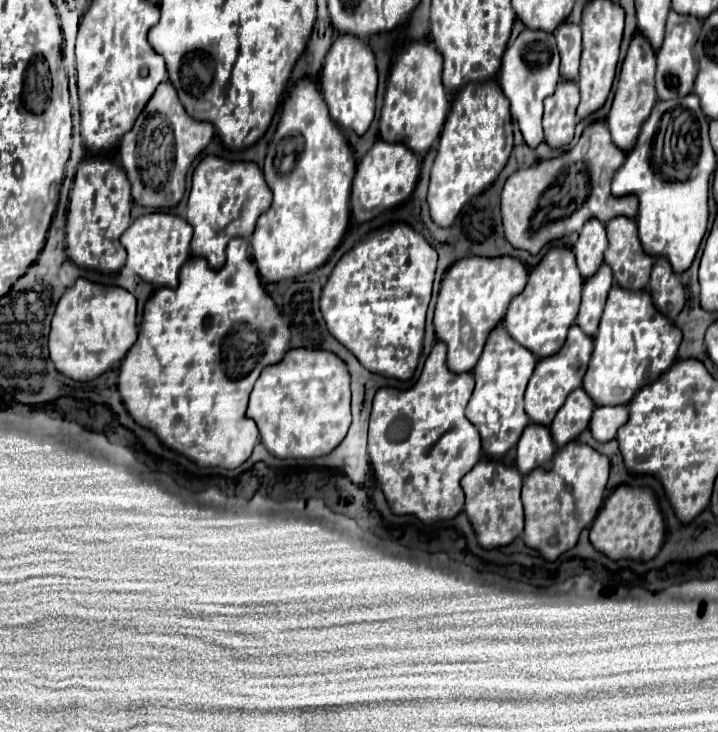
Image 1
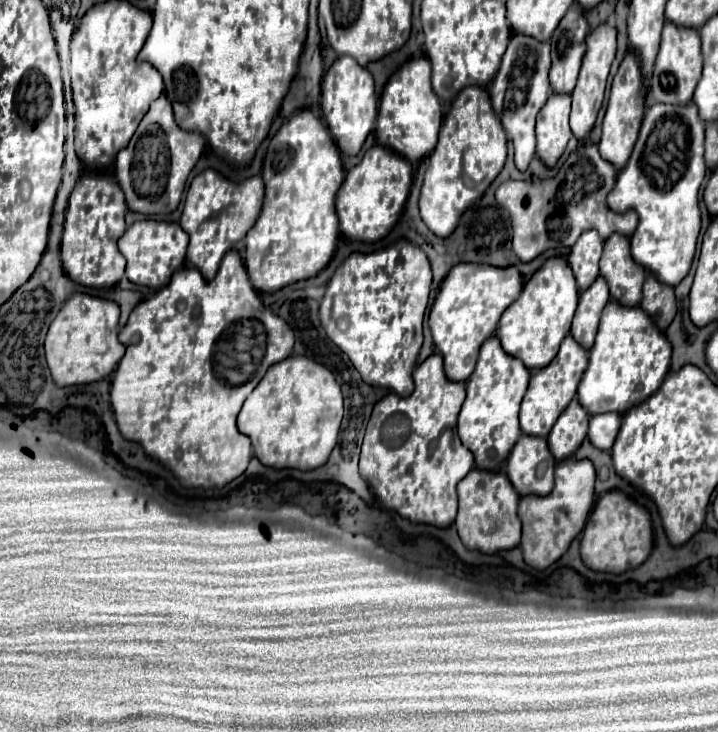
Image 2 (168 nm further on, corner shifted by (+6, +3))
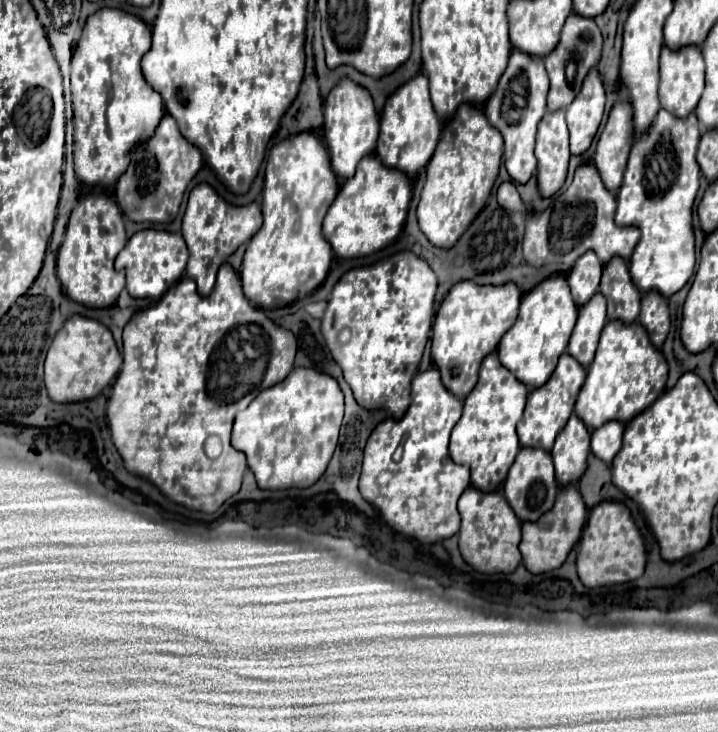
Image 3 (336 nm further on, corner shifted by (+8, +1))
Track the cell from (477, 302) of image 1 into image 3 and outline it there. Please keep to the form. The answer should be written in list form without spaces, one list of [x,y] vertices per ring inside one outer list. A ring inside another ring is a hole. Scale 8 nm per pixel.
[[[472,281],[456,283],[442,301],[432,327],[432,361],[442,375],[444,387],[458,399],[464,399],[478,381],[478,369],[486,355],[494,353],[502,335],[518,317],[522,293],[514,283],[500,287],[476,285]]]

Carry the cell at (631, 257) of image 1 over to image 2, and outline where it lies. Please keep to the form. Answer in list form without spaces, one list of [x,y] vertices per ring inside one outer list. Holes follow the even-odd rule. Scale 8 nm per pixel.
[[[612,233],[604,241],[600,275],[606,279],[612,299],[630,307],[640,303],[646,269],[632,259],[630,239],[626,235]]]

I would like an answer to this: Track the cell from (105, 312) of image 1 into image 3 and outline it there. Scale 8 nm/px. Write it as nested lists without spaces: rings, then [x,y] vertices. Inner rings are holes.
[[[74,315],[58,331],[46,355],[44,383],[48,397],[54,403],[78,403],[94,399],[116,379],[120,365],[122,355],[108,327],[104,327],[94,319]]]

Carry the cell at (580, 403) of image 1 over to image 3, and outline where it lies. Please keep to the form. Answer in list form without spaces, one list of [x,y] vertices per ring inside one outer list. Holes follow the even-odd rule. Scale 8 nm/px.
[[[572,415],[566,427],[558,433],[552,459],[556,467],[558,485],[576,485],[588,467],[590,433],[586,425]]]

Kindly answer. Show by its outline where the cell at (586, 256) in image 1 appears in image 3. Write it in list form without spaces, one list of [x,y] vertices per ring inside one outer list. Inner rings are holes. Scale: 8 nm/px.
[[[594,251],[584,253],[574,269],[568,273],[566,281],[572,289],[572,297],[576,301],[578,307],[582,307],[584,303],[588,303],[592,299],[592,295],[598,291],[598,283],[600,283],[600,275],[602,275],[602,263],[598,261]]]

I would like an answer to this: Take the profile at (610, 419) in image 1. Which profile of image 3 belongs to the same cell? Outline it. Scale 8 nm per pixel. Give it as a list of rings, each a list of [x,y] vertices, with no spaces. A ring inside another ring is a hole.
[[[610,421],[602,425],[600,429],[594,429],[592,431],[592,453],[600,457],[602,461],[612,463],[612,459],[620,451],[622,433],[624,433],[624,425],[618,421]]]

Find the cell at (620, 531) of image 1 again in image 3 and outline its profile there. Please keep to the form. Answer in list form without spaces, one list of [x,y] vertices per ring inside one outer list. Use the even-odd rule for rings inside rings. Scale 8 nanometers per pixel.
[[[616,501],[598,503],[590,511],[588,525],[584,527],[584,533],[580,539],[580,551],[576,559],[580,581],[590,589],[602,587],[602,585],[628,583],[638,579],[644,573],[644,565],[646,565],[644,541],[630,517],[628,507]]]

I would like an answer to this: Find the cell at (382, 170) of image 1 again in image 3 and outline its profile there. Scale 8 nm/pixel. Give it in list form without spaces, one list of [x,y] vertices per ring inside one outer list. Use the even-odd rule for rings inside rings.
[[[374,155],[360,161],[356,175],[348,179],[324,219],[324,239],[340,259],[354,259],[376,253],[390,245],[404,227],[410,203],[410,183],[398,169],[388,169]]]

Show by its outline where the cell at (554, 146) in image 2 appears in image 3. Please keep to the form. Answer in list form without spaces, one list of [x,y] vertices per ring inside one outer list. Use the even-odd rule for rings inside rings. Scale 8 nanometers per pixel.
[[[564,111],[546,113],[538,125],[536,135],[536,159],[538,159],[538,191],[542,197],[552,197],[566,181],[568,175],[568,129]]]

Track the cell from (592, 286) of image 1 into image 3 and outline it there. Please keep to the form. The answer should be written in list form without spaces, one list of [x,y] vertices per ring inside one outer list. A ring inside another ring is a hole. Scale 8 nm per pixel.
[[[596,293],[588,305],[580,307],[574,333],[568,343],[568,355],[572,355],[582,367],[588,367],[594,359],[600,333],[606,325],[606,301],[602,293]]]

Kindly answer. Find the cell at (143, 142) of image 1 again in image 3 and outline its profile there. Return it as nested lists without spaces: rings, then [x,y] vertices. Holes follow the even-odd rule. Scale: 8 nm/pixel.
[[[164,115],[154,137],[144,141],[132,153],[132,163],[116,185],[116,203],[120,205],[122,213],[136,223],[170,223],[178,215],[184,191],[200,167],[202,153],[184,141],[176,121],[170,115]]]

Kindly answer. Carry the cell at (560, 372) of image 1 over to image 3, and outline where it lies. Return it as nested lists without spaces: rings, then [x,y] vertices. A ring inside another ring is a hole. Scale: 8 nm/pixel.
[[[564,353],[558,361],[556,371],[548,379],[548,383],[534,389],[528,395],[528,403],[526,403],[522,421],[518,423],[518,439],[520,439],[522,447],[540,447],[544,451],[552,449],[556,435],[560,433],[560,429],[564,429],[564,425],[568,423],[568,419],[574,411],[574,403],[576,403],[580,387],[584,385],[584,379],[586,379],[586,369],[574,357]]]

